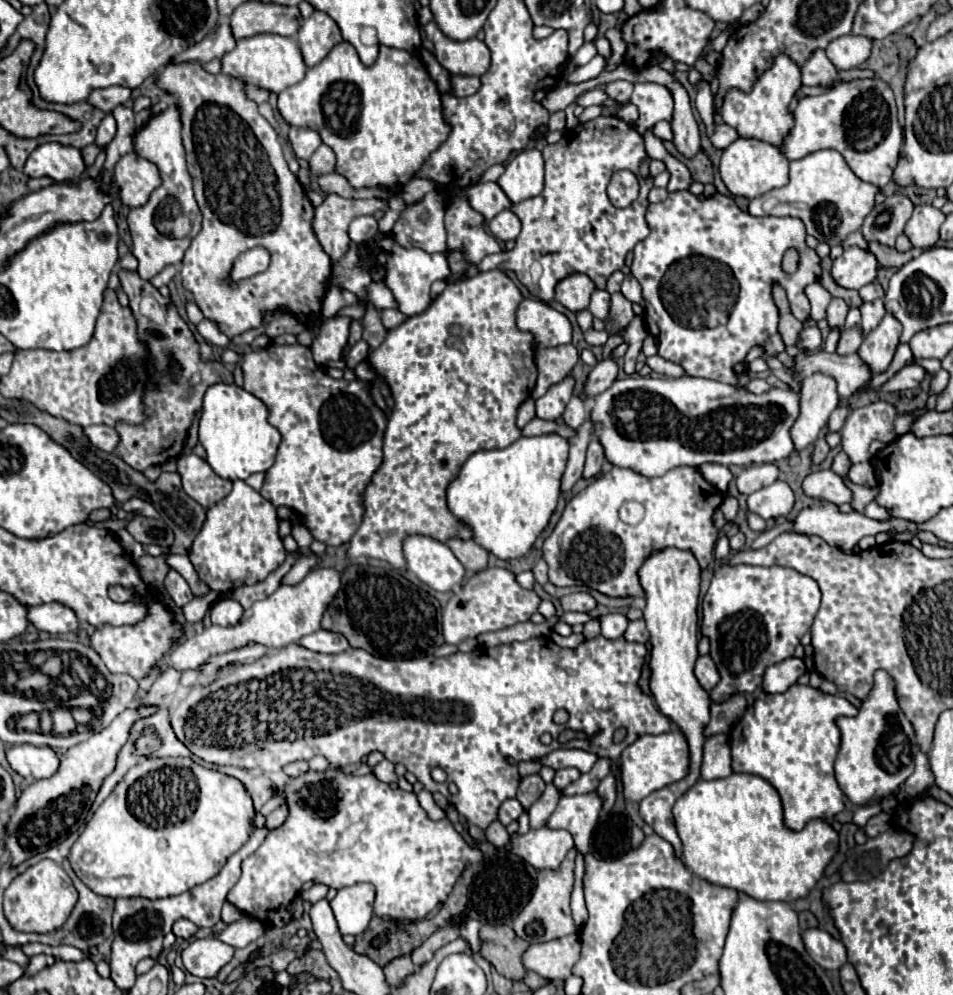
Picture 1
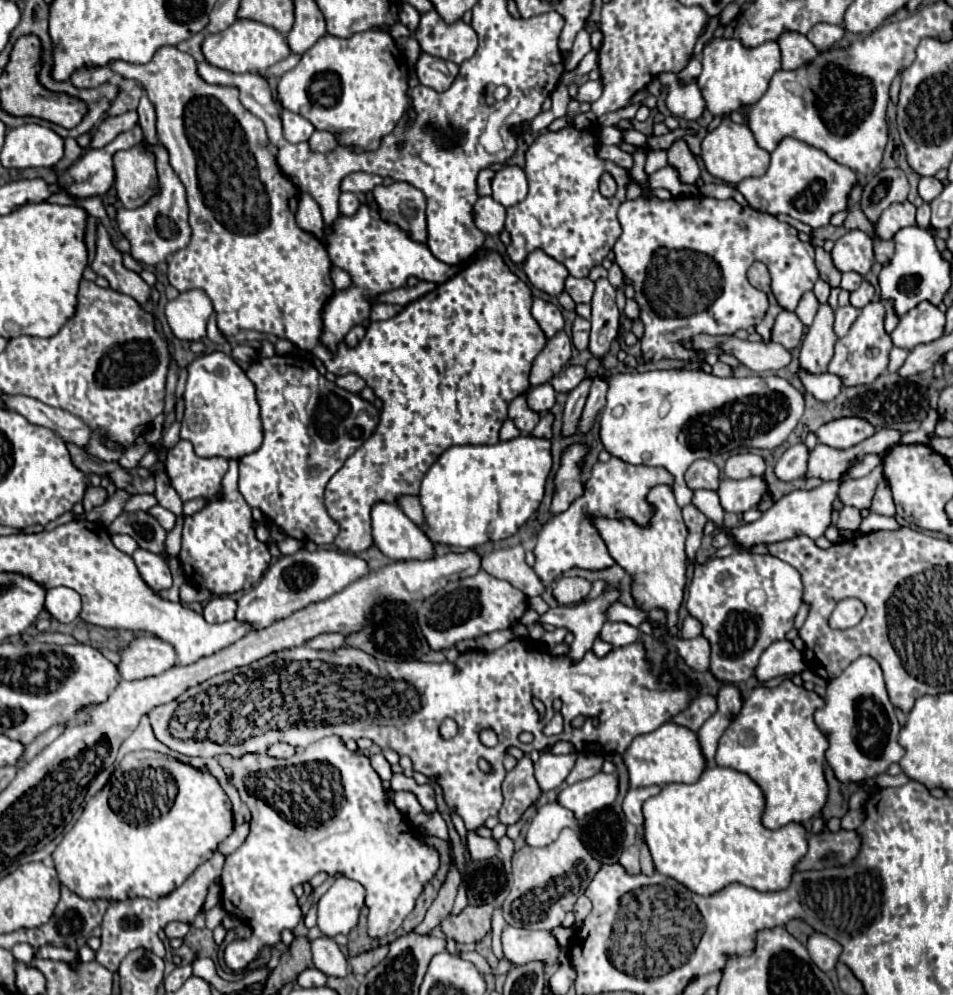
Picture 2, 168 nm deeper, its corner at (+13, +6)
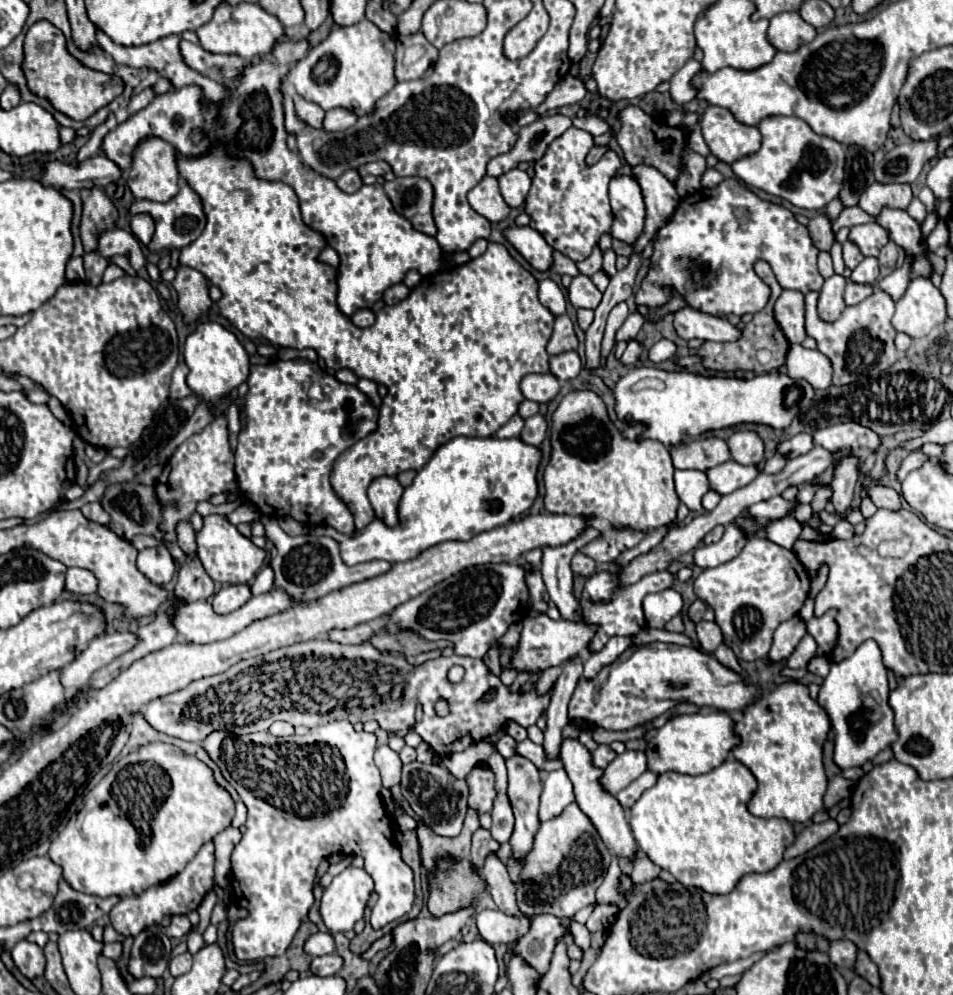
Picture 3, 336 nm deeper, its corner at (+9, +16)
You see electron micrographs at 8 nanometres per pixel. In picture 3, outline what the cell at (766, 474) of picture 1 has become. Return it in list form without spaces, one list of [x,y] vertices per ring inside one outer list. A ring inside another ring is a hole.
[[[736,432],[728,440],[732,460],[742,466],[756,466],[764,460],[764,444],[756,432]]]

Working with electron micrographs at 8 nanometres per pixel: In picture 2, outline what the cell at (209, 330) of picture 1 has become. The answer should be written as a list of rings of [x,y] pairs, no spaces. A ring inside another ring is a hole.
[[[204,290],[180,292],[166,304],[166,318],[178,340],[200,340],[206,336],[206,322],[212,314],[212,302]]]

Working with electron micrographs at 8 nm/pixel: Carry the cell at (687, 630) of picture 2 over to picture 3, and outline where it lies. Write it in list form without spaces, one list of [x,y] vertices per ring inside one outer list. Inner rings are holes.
[[[696,600],[696,602],[690,606],[690,610],[688,610],[688,618],[690,618],[694,624],[698,624],[698,622],[702,622],[702,620],[714,620],[714,610],[712,610],[706,602]]]

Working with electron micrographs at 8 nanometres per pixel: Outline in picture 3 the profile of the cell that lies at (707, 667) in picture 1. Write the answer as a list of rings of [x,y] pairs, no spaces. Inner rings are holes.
[[[716,622],[696,624],[696,634],[698,634],[698,642],[702,650],[706,650],[708,654],[712,654],[722,644],[722,632]]]

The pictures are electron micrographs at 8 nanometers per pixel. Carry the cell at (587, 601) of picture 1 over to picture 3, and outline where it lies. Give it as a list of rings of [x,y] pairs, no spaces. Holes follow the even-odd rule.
[[[578,552],[578,554],[574,556],[574,560],[572,560],[572,572],[574,572],[574,576],[584,576],[584,578],[588,578],[588,576],[594,574],[594,568],[596,568],[596,562],[594,562],[592,558],[580,554],[580,552]]]

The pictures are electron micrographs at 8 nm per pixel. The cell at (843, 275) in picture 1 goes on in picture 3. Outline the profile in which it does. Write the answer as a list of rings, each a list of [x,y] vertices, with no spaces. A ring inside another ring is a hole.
[[[872,220],[868,224],[852,226],[848,240],[860,248],[862,256],[878,256],[880,248],[888,242],[888,232]]]

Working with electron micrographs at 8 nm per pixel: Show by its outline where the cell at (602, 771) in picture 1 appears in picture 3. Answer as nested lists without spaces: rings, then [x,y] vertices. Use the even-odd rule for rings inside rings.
[[[598,746],[596,750],[592,750],[592,764],[596,768],[606,768],[606,764],[610,764],[610,760],[614,760],[614,752],[610,750],[610,746]]]

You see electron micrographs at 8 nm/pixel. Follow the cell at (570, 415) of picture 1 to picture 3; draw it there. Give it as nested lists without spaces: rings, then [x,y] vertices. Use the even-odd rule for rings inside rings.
[[[536,414],[536,416],[530,416],[526,418],[526,424],[524,424],[524,430],[522,430],[522,440],[526,440],[526,444],[534,444],[534,446],[540,446],[542,440],[546,438],[546,432],[548,432],[548,422],[542,414]]]

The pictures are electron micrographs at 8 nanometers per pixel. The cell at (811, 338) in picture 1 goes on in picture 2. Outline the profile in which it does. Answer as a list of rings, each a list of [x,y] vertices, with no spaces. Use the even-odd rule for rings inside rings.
[[[782,310],[772,328],[772,340],[776,344],[782,344],[786,350],[794,350],[796,346],[800,346],[802,334],[804,334],[804,326],[796,316],[796,312]]]

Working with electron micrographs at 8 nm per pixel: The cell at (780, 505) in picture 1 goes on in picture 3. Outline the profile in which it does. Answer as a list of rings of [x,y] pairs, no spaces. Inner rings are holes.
[[[728,460],[724,464],[718,464],[710,470],[706,470],[706,476],[710,480],[712,490],[718,494],[732,494],[738,488],[744,488],[758,476],[756,466],[740,466],[734,460]]]

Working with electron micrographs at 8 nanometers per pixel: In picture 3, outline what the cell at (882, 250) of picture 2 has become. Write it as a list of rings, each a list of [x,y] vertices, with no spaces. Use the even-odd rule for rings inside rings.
[[[890,240],[890,242],[880,250],[878,262],[880,262],[882,266],[894,266],[894,264],[896,264],[896,258],[898,258],[898,246]]]

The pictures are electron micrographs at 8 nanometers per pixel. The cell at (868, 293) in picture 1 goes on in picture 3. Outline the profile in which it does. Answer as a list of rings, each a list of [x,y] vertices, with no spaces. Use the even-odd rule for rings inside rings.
[[[844,242],[842,244],[842,250],[844,250],[844,262],[846,262],[846,268],[850,268],[850,270],[854,270],[860,262],[862,262],[862,254],[860,254],[860,250],[854,246],[854,244],[850,244],[850,242]]]

